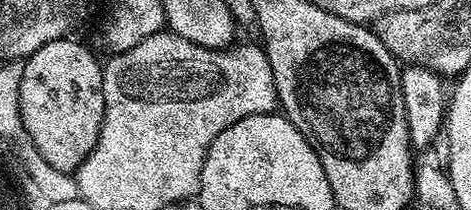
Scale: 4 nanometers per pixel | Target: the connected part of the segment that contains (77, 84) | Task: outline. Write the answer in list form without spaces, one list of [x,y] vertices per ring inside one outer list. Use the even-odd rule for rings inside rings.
[[[68,36],[65,38],[58,38],[53,40],[49,44],[45,44],[41,48],[37,48],[37,52],[33,52],[24,61],[24,72],[21,77],[20,86],[20,120],[24,124],[24,128],[27,130],[28,137],[31,138],[32,143],[35,145],[37,151],[41,152],[41,156],[48,161],[48,164],[59,169],[65,174],[78,171],[79,165],[82,164],[89,156],[89,152],[93,152],[93,148],[97,144],[99,139],[99,133],[101,132],[101,124],[103,123],[103,67],[100,59],[95,59],[95,54],[87,46],[82,46],[79,42],[74,42],[74,37]]]

